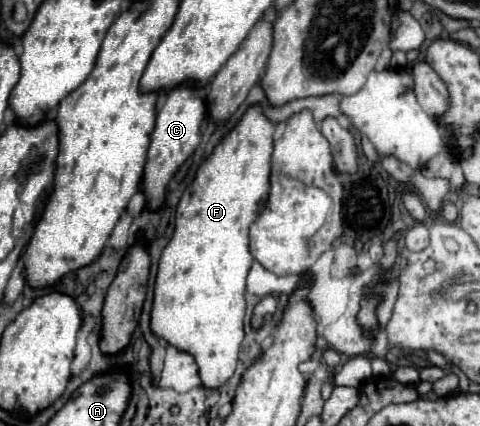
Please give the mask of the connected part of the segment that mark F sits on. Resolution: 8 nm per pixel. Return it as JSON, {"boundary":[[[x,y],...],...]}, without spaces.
{"boundary":[[[249,107],[239,125],[215,147],[211,157],[199,167],[193,183],[185,189],[177,213],[175,231],[163,249],[155,279],[155,297],[151,311],[153,335],[165,339],[177,351],[193,355],[205,389],[219,389],[235,373],[237,355],[245,337],[245,277],[253,265],[249,253],[249,225],[257,219],[269,193],[269,171],[275,125],[265,119],[259,107]]]}

